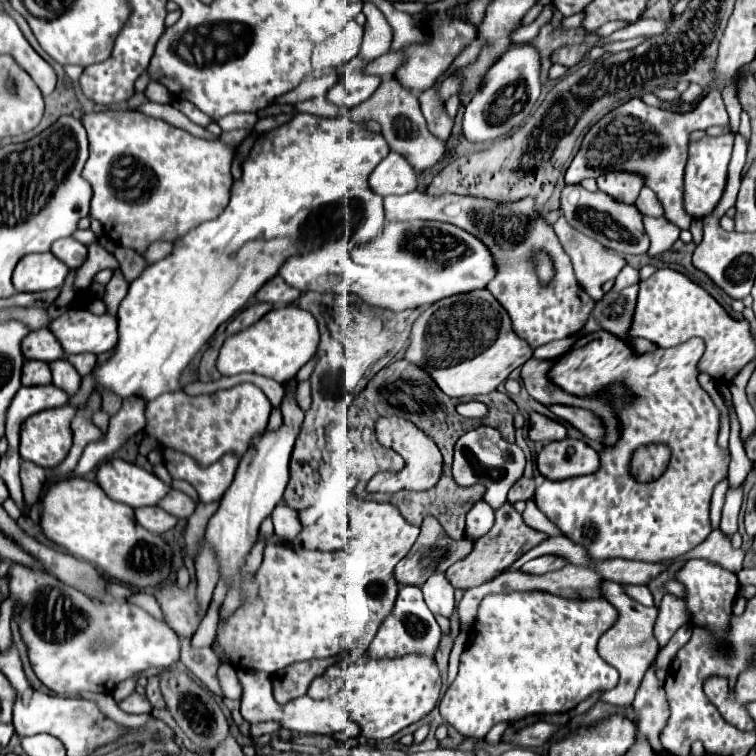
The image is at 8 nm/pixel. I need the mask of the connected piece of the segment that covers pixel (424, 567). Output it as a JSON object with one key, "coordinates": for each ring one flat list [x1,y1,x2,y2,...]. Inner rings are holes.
{"coordinates":[[426,518,420,526,420,536,414,542,414,546,410,548,410,552,400,560,400,564,396,566,394,574,398,584,412,584,412,586,422,586,428,576,438,574,438,572,446,572,454,562,460,562,462,558,466,558,474,548,474,540,462,538,462,540,452,540,444,534,440,522,436,518]]}

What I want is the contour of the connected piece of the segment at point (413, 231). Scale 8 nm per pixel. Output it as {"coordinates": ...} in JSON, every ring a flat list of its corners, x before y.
{"coordinates":[[392,222,386,224,380,238,376,238,376,242,370,242,368,246,352,246,348,250,346,244,348,240,342,238,340,242,330,242,328,246,322,246,320,250,314,250,304,258,288,258,288,262,280,268,280,276,288,286,300,292,354,292,370,306,400,312,406,308,428,306,454,294,486,288,486,284,498,272,498,262,482,240,454,224,444,222]]}

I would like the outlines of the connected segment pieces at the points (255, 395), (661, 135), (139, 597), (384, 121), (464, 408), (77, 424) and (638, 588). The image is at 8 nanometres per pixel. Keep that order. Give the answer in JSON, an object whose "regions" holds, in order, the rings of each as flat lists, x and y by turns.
{"regions":[[[238,384,228,390,220,390,216,396,188,396,182,390,176,394,162,394,146,404,146,428,148,436,154,436,162,446,172,446,190,454,202,466,220,460,226,452,244,454,254,434,266,428,272,404,266,394,254,384]],[[712,90,700,102,700,106,688,114,654,108,644,104,640,98,630,98,628,102,602,116,586,132,578,154,566,170,566,184,580,184,584,178,598,178,602,172,608,170,636,170,646,178,646,186,658,194,660,202,664,204,664,216,670,218,670,208,682,202,680,194,686,166,688,134,692,130,704,130,718,124,730,128,730,118,722,102,720,90]],[[136,592,136,594,132,594,128,600,130,600,132,604,138,604,140,608,144,608,144,610,146,610,148,614,152,614,154,618,166,622,166,620,164,620,164,612,162,612,162,608,160,608,160,604,158,604,158,600,156,600,154,594,150,594,150,592]],[[384,78,378,86,378,90,360,106,350,110,350,118,354,122,366,122,366,120,376,120,382,126,382,136,388,142,392,152,400,152,416,172,422,172,430,166,434,166,440,156,444,154,444,142,434,138,428,128,426,128,426,120,422,116,420,110,420,102,418,96,412,94,410,90,402,88,398,84,396,78]],[[472,400,472,402,462,402,456,406,456,410,466,418,474,418,474,420,480,420,484,418,484,414,488,414,488,408,486,404,478,402,478,400]],[[84,418,72,420,72,432,74,432,74,446,84,448,92,440,100,440,102,432,92,426,92,422,84,422]],[[621,584,621,587,625,592,632,598,632,600,645,606,653,606,654,599,653,596,646,585,638,584]]]}

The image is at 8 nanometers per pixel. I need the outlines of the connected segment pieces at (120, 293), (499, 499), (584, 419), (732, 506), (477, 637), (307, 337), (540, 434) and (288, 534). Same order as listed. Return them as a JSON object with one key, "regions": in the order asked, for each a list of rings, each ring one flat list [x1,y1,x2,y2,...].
{"regions":[[[116,268,112,280,106,284,106,294,104,294,104,298,102,298,102,300,106,302,108,312,116,314,116,310,118,310,118,302,124,298,126,290,128,290,128,280,124,278,122,270]],[[480,424,478,428,460,436,454,446,454,466,452,466,454,480,460,486,472,486,482,482,486,486,484,500,492,506,492,510,496,510,506,502,508,490,524,476,524,468,526,468,524,452,516,444,502,440,500,432,486,424]],[[552,404,548,406,556,416,564,418,566,422,570,422,574,428,578,428,584,436,604,444,604,424,600,422,600,418,596,414,592,414,586,408,576,408,576,406,558,406]],[[744,484,736,486,736,488,728,488,726,492,726,500,724,500,724,508,722,508,722,520,720,520,720,530,726,534,726,536,732,536,738,528,738,510,740,510,740,504,742,504,742,488]],[[540,590,486,596,480,602,474,628,460,656,460,672,440,700,442,718,466,738,484,738,498,722,520,720,534,714,562,714,592,694,614,688,618,684,618,670,598,656,596,644,617,617,616,608,604,598,572,600]],[[298,306,274,308,264,318,260,318,260,322,252,324,248,330,228,336,220,348,216,366,222,376,254,372,284,384,290,378,294,378,296,372,316,354,318,340,320,340,318,324,310,312]],[[538,412,530,414,530,440,534,442,552,442,566,438,566,426,558,420,542,416]],[[278,504,272,512,272,522,274,522,274,532,276,536,282,536,286,540,292,540,298,536,300,532,300,520,298,520,298,512,288,508,286,504]]]}

